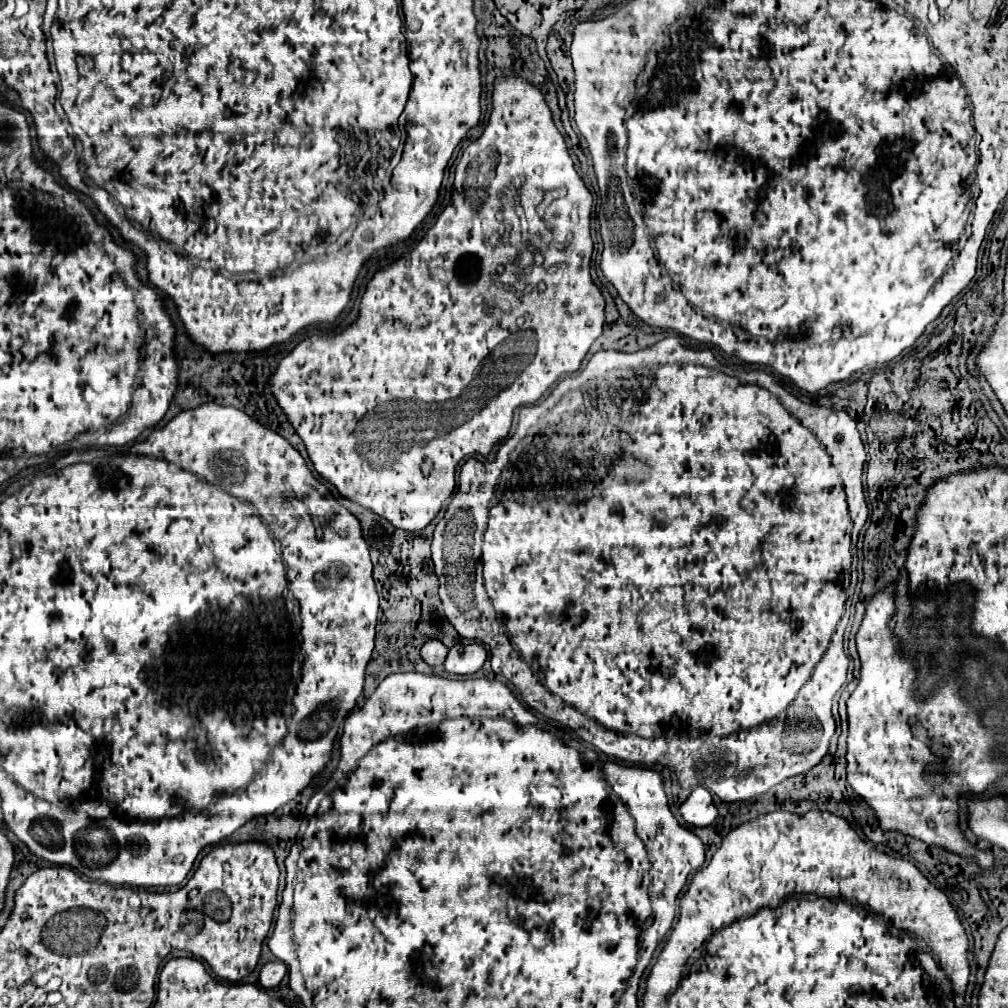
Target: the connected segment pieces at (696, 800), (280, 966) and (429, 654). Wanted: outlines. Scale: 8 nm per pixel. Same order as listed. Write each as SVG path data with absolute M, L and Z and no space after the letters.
M703 786L695 788L689 794L689 798L681 804L679 812L683 820L693 826L709 826L717 818L717 808L713 804L713 798Z
M267 962L259 972L259 984L263 988L273 988L283 980L285 972L287 972L287 966L283 962Z
M429 638L425 640L423 648L421 648L421 658L429 664L429 666L441 666L445 662L445 656L447 656L447 646L437 640L437 638Z

